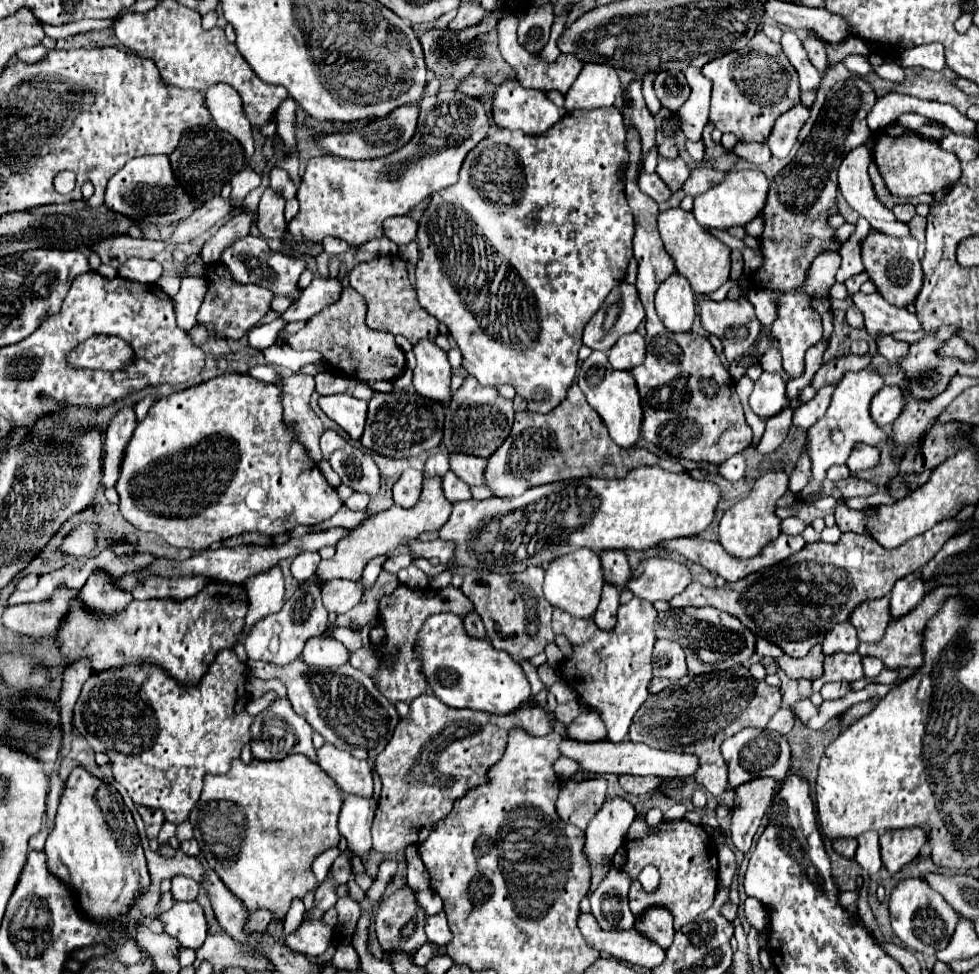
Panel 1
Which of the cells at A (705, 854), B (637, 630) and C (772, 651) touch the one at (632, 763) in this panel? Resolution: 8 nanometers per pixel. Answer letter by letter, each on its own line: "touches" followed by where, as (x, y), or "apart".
A: apart
B: touches (617, 741)
C: apart

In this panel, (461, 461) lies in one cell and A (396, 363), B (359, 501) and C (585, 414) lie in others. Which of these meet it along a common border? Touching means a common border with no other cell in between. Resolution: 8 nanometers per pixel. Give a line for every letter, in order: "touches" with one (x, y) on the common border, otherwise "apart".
A: apart
B: apart
C: touches (484, 472)

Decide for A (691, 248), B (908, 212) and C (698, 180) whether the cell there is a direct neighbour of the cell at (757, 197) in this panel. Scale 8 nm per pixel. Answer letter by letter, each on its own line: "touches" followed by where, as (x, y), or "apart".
A: touches (698, 222)
B: apart
C: touches (712, 187)

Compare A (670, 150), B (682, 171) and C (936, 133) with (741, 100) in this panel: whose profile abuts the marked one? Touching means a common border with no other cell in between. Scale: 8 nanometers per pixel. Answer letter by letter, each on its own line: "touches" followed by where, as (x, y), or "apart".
A: apart
B: apart
C: apart

